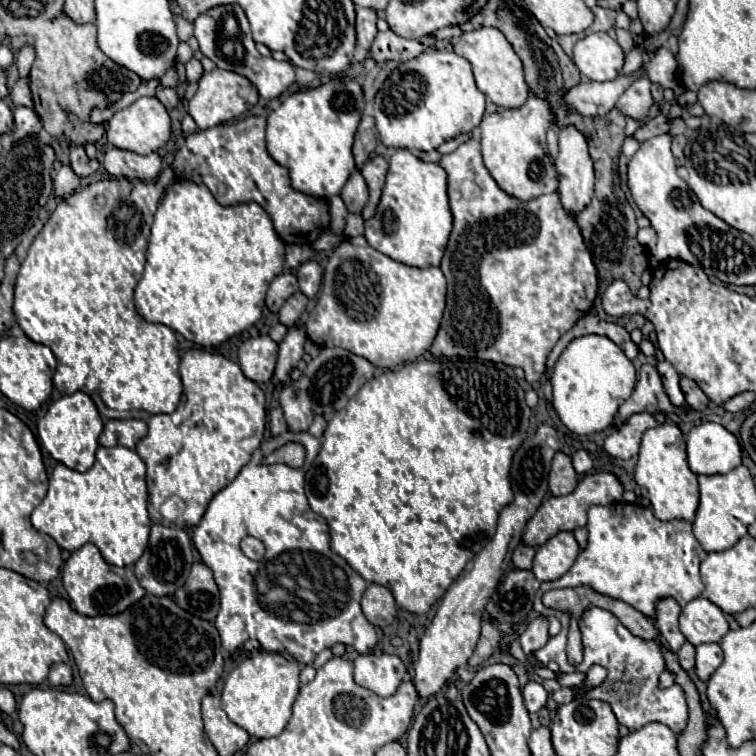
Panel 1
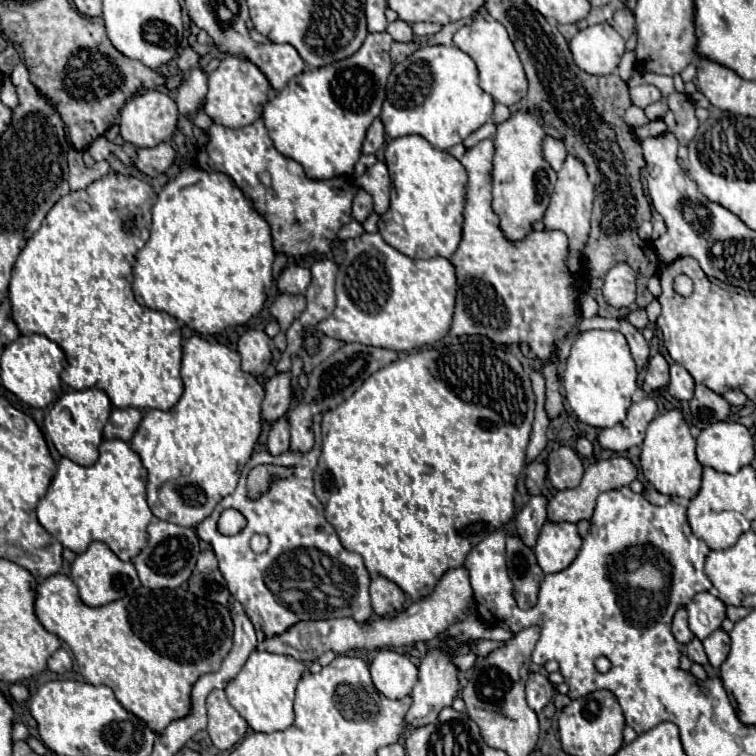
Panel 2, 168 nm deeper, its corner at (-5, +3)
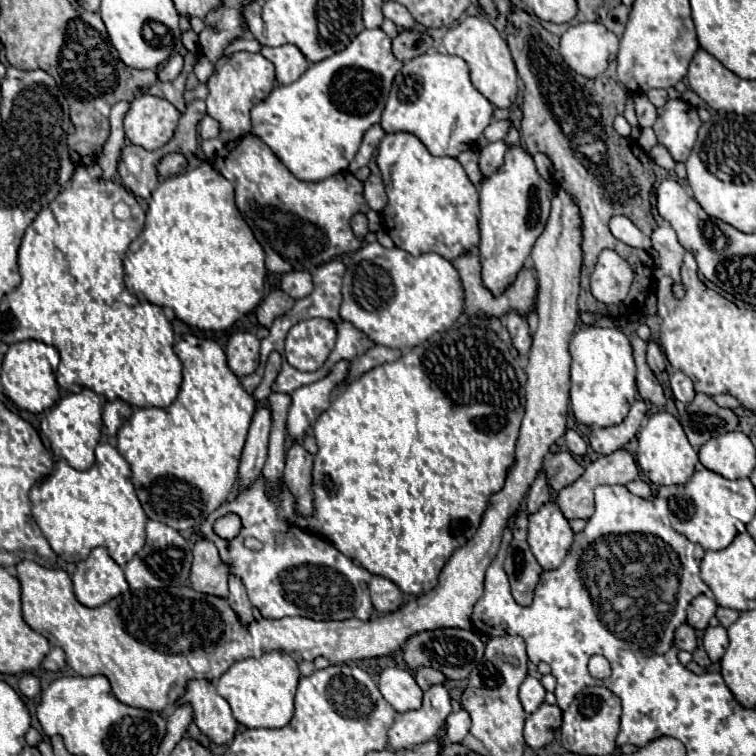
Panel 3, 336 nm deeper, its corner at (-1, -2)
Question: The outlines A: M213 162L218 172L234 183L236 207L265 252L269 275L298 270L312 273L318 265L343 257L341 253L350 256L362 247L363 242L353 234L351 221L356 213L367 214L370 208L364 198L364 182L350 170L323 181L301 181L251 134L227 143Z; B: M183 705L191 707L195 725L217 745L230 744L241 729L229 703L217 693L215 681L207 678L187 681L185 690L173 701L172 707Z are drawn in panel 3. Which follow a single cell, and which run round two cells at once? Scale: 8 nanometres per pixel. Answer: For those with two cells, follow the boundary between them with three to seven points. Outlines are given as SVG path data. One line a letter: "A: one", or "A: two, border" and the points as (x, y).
A: one
B: one

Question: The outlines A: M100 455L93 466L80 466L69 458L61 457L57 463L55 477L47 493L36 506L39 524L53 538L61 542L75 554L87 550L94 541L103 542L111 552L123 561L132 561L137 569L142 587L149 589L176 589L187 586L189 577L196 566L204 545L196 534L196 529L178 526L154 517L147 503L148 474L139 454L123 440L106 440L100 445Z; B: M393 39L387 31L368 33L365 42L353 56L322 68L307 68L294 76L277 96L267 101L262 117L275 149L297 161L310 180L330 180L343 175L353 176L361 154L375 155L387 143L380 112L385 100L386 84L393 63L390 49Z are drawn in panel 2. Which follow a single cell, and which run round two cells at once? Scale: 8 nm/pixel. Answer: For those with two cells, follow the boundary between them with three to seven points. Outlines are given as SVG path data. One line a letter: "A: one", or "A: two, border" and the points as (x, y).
A: two, border (154, 517), (147, 527), (145, 545), (132, 560)
B: two, border (379, 117), (366, 129), (361, 144), (362, 153)

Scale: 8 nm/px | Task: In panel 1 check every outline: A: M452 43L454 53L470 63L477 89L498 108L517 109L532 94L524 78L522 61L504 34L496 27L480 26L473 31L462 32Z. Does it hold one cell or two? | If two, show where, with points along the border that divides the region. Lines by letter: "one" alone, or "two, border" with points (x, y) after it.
A: one

